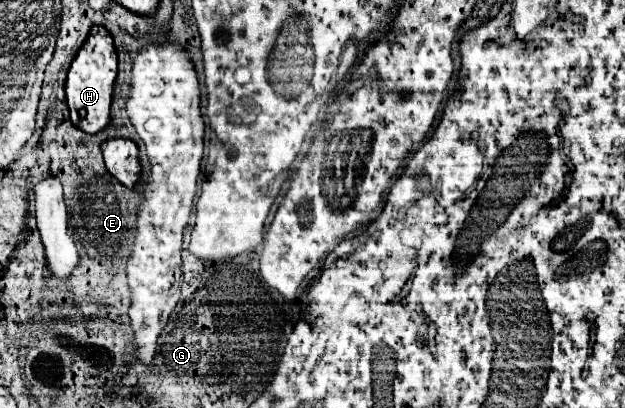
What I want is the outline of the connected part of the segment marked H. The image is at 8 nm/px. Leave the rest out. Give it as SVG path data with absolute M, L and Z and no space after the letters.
M92 25L90 35L76 53L66 79L66 101L70 107L70 119L78 129L86 133L98 133L110 123L110 103L116 75L118 67L112 35L108 33L106 27Z

